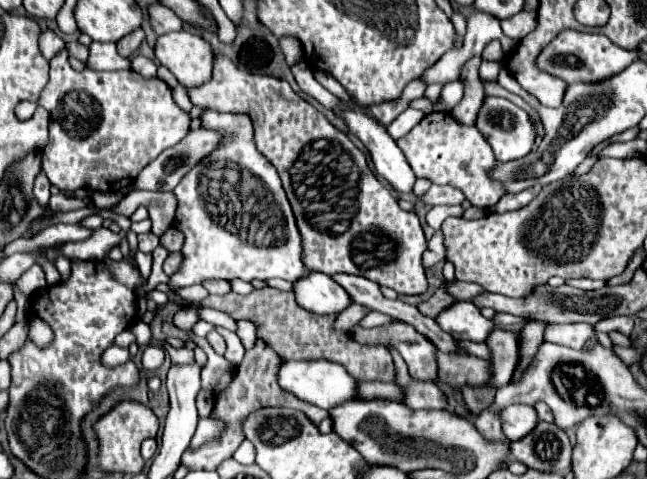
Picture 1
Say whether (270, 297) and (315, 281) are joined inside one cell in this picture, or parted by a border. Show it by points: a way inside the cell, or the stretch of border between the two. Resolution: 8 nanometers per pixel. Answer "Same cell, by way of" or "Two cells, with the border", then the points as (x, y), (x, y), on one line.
Two cells, with the border (292, 292), (294, 293), (295, 301), (302, 308), (305, 308), (310, 312), (315, 312), (316, 314), (339, 315)

